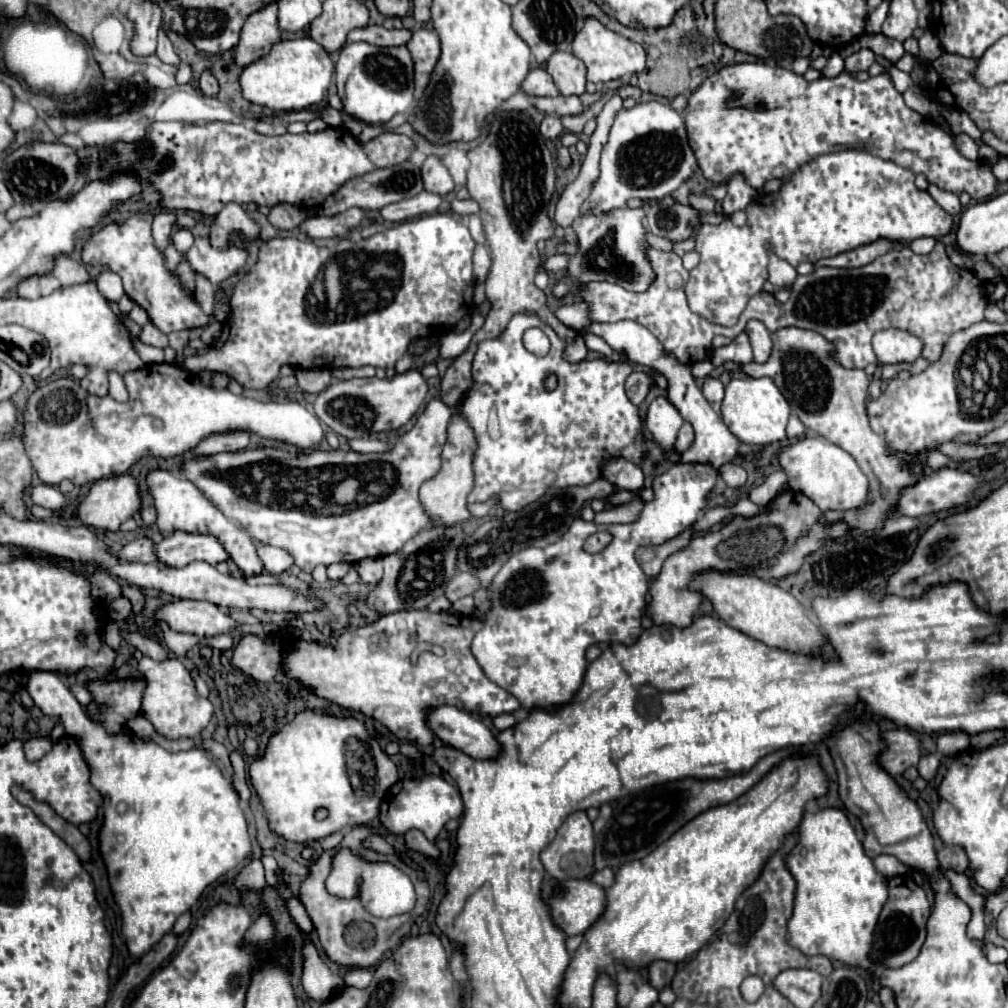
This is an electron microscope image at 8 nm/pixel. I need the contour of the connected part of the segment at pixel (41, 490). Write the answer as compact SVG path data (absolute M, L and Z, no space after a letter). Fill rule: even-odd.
M40 484L32 490L32 500L34 504L48 508L48 510L62 510L68 506L68 498L58 488L46 486L46 484Z

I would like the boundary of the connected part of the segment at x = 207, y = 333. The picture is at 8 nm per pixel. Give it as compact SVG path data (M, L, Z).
M214 322L214 324L208 324L208 326L204 326L202 328L202 336L200 336L200 340L204 342L204 344L212 344L212 336L214 336L214 340L220 336L220 330L222 330L222 324L218 324L218 322Z

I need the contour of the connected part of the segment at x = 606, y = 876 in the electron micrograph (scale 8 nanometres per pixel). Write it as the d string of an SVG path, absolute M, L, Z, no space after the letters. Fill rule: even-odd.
M604 868L604 870L594 872L590 880L592 880L594 884L602 886L602 888L608 888L608 886L612 886L612 882L614 882L614 872L612 872L612 868Z

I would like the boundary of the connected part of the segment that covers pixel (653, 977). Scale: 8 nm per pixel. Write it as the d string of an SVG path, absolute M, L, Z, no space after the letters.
M652 962L652 966L648 968L648 978L650 978L650 984L660 992L664 990L666 986L670 986L672 978L674 978L674 972L676 972L676 966L670 964L670 962Z

